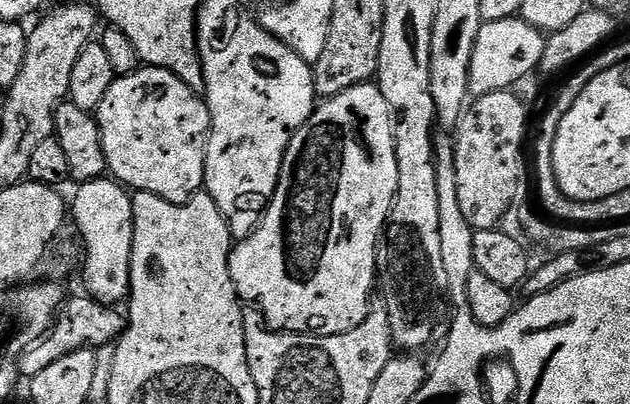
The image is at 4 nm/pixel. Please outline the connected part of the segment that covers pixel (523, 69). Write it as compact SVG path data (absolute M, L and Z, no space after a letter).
M515 18L485 22L476 38L476 50L470 63L470 95L477 98L493 92L505 92L514 82L535 71L542 63L547 37L527 20Z

